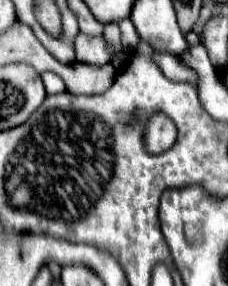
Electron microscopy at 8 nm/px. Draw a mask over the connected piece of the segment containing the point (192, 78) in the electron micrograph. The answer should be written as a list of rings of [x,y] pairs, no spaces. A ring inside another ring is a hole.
[[[157,54],[157,60],[159,68],[163,70],[163,74],[173,80],[173,82],[189,82],[193,84],[195,88],[199,88],[199,78],[197,78],[197,72],[195,70],[189,70],[189,66],[185,66],[177,56],[171,56],[171,54]]]

